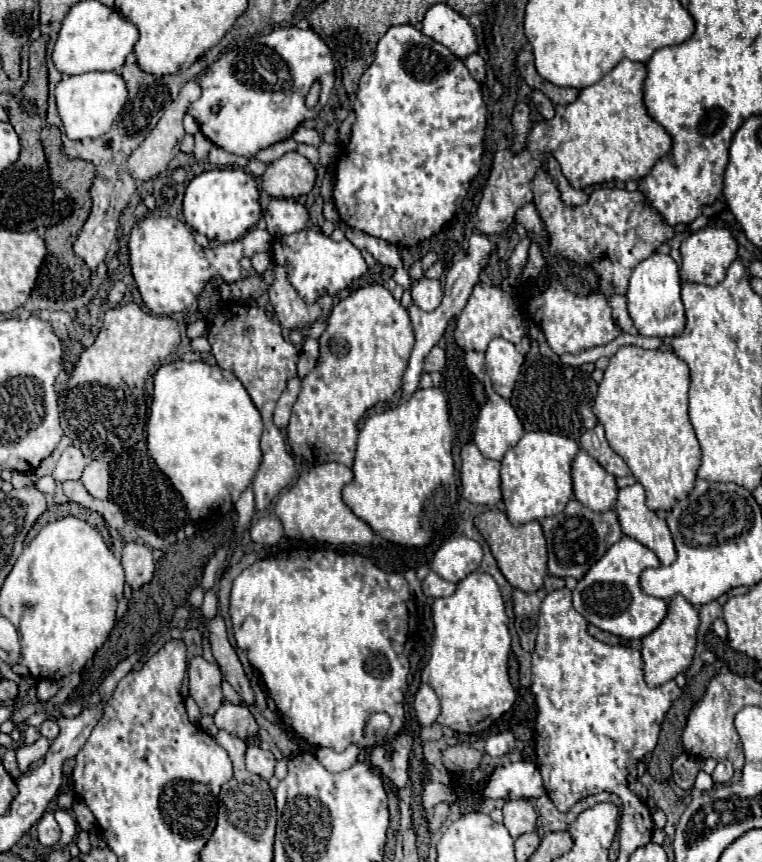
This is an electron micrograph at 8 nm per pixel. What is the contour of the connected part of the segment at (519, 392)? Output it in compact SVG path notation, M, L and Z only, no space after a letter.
M530 340L530 352L526 356L528 358L524 360L520 380L516 382L514 394L510 398L524 428L546 430L568 436L572 440L578 440L586 430L592 430L598 424L592 412L598 384L592 380L592 376L578 366L566 366L552 362L550 358L538 358L542 354L536 340Z

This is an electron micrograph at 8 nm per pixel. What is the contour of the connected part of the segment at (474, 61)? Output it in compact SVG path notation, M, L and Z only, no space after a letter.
M470 54L464 64L470 68L470 74L480 82L480 84L486 84L486 62L478 56L478 54Z

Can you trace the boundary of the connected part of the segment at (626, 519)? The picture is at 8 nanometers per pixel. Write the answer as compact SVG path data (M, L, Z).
M642 484L626 486L618 492L616 514L622 532L640 544L654 550L664 566L676 560L676 548L666 520L646 506L646 492Z

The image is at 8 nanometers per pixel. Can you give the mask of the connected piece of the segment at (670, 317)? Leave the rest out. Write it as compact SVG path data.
M654 252L650 258L642 260L634 270L628 286L628 312L634 320L636 330L642 336L680 336L684 332L686 316L684 304L680 298L680 272L678 264L672 260L670 254Z

